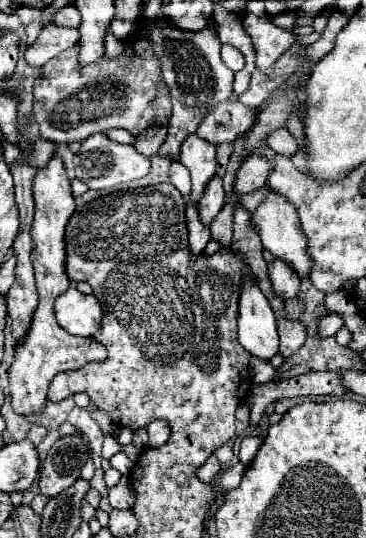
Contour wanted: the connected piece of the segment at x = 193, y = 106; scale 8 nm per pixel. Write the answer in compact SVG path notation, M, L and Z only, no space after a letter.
M213 19L201 31L181 31L169 23L153 23L149 29L149 43L153 45L155 57L161 63L161 75L171 93L171 117L169 133L159 153L171 159L179 159L179 147L187 135L195 133L203 117L223 101L233 97L233 71L221 61L221 41Z

